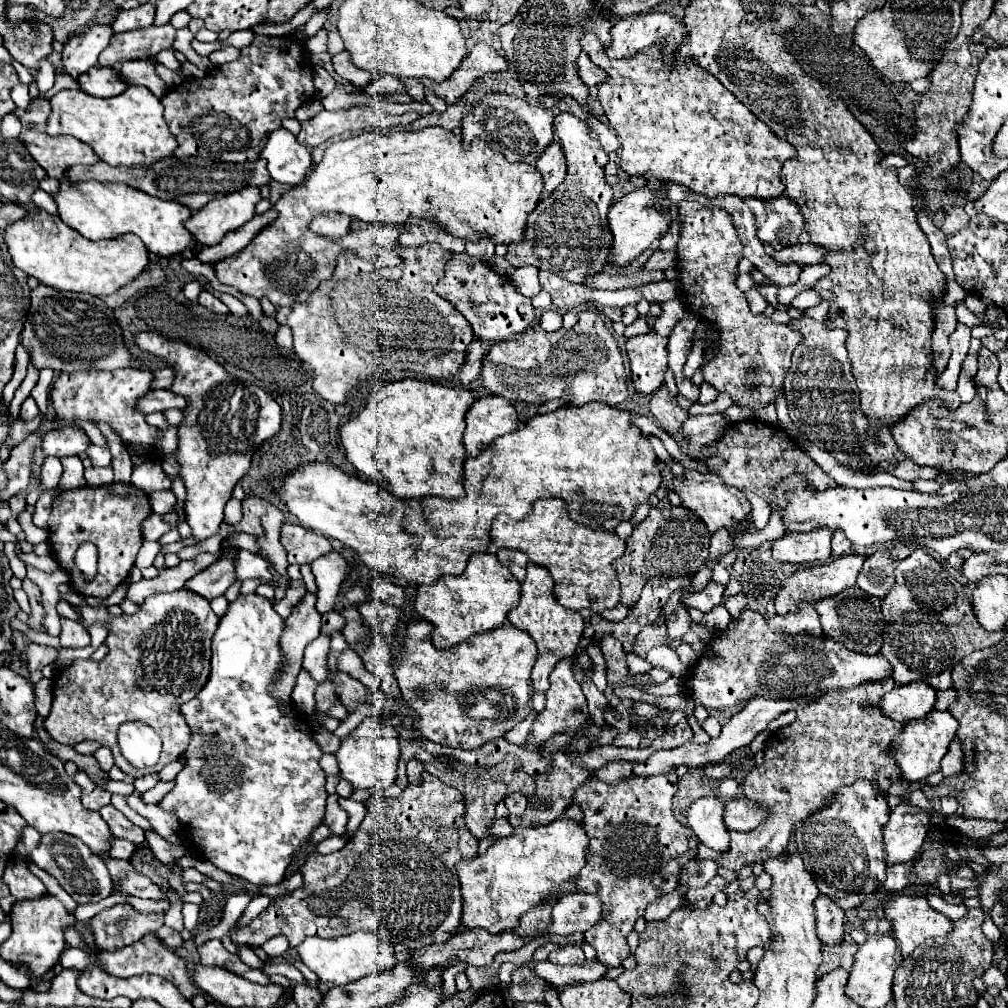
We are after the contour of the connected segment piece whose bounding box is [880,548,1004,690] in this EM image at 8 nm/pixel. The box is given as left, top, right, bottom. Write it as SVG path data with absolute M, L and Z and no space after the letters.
M922 548L898 564L894 590L882 600L882 614L886 626L880 652L894 666L898 686L922 680L934 690L948 690L952 688L952 668L974 650L994 646L1004 634L990 634L978 626L964 586Z

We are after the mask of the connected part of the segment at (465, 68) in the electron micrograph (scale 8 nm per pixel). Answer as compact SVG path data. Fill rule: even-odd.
M478 42L462 60L460 68L446 82L436 84L434 92L446 98L448 104L458 104L478 78L482 78L484 74L504 72L504 70L506 70L506 60L488 44Z

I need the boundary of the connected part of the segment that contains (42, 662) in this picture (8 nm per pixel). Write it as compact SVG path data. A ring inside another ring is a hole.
M28 644L26 648L26 658L28 658L28 670L42 670L44 666L56 662L58 650L50 646L40 646L40 644Z

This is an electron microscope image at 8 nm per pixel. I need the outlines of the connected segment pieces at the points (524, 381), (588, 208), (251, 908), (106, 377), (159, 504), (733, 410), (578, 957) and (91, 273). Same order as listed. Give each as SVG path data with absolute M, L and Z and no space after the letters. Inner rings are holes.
M594 310L578 312L578 322L572 330L558 328L556 332L544 332L536 324L514 338L492 344L482 366L484 388L510 402L526 404L562 398L570 406L588 402L616 406L628 396L626 380L628 374L620 348L604 318Z
M568 112L556 116L554 134L566 156L566 182L562 182L554 194L542 198L534 214L530 214L526 242L522 246L508 246L506 260L514 268L532 264L538 270L550 270L560 278L584 284L590 274L600 274L604 270L612 248L612 232L606 212L614 202L614 194L612 186L604 180L608 154L602 150L600 142L594 142L588 136L588 124Z
M260 894L260 896L256 896L250 904L248 904L248 908L244 910L244 914L240 916L240 920L244 920L244 922L248 922L250 918L254 918L254 916L258 916L266 906L270 904L270 896L264 896L264 894Z
M120 368L120 370L82 370L82 372L62 372L52 390L50 398L56 408L56 418L70 426L70 420L92 420L92 422L110 422L114 430L118 430L124 444L136 444L146 450L146 454L154 454L154 440L158 436L158 428L148 426L142 418L144 414L134 410L134 404L140 396L150 390L152 372L136 370L136 368ZM114 414L114 416L108 416Z
M172 490L150 494L150 502L152 502L152 508L154 508L156 514L176 512L178 522L184 522L184 508L178 508L178 498L176 498L176 494Z
M730 406L724 414L728 416L728 420L730 420L732 424L746 422L746 420L752 420L753 417L749 408L740 408L740 406Z
M576 944L560 946L558 950L554 950L554 952L548 956L548 960L554 962L554 964L560 964L560 966L566 966L566 964L582 964L582 962L586 962L582 948L576 946Z
M44 210L28 212L24 220L10 224L4 238L14 266L56 290L108 296L130 284L148 266L148 250L136 234L122 234L114 240L92 242L62 224L58 216Z

